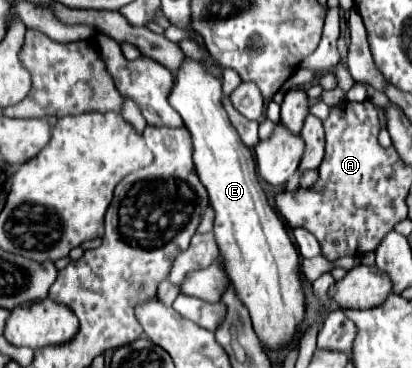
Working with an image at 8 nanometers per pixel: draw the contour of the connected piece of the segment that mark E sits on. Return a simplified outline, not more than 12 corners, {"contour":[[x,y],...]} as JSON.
{"contour":[[193,59],[169,103],[193,137],[215,241],[259,341],[305,319],[299,253]]}

